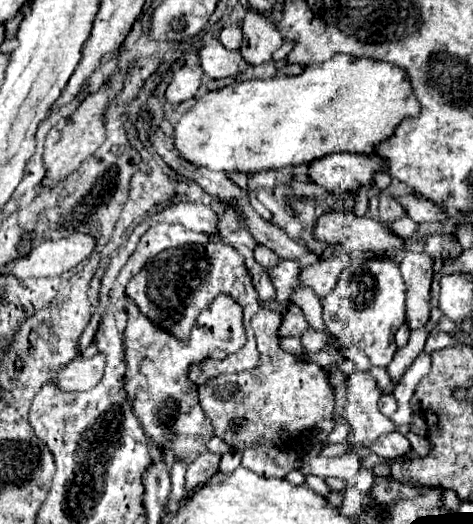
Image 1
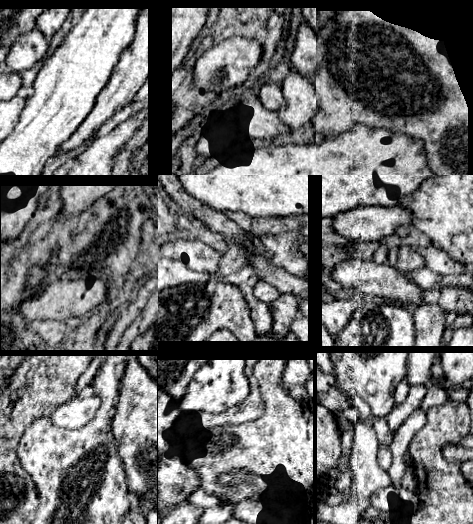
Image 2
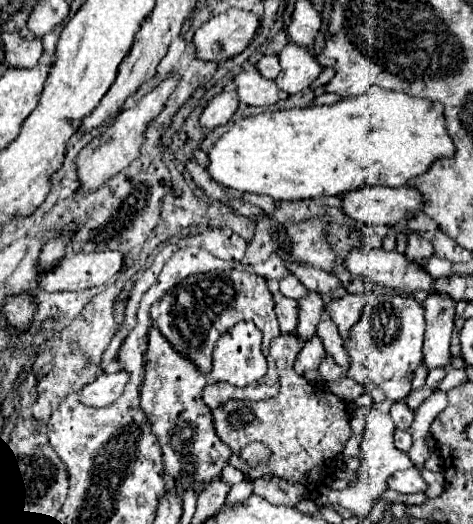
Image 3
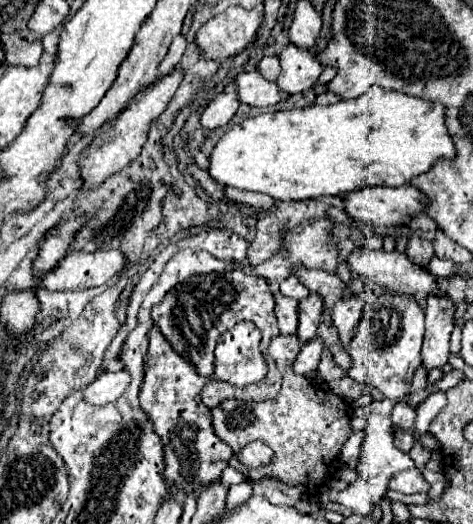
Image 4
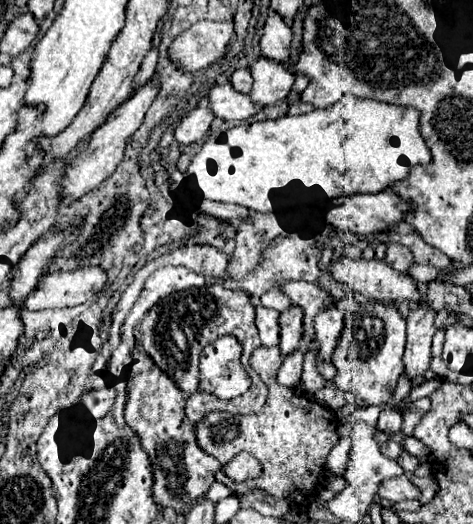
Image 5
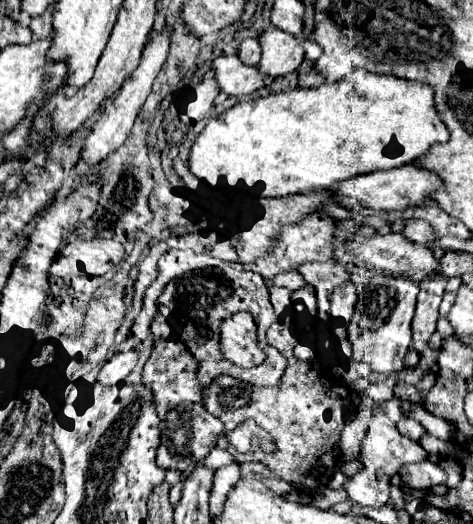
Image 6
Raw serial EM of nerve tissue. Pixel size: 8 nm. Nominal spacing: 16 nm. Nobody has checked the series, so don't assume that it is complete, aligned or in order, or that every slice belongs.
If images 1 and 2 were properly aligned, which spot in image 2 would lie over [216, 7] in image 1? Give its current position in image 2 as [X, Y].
[257, 61]

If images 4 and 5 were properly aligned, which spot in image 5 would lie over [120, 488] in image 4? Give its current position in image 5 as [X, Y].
[108, 506]

